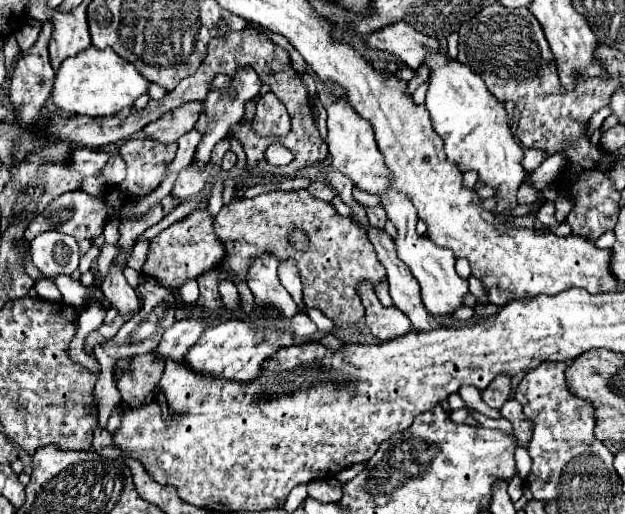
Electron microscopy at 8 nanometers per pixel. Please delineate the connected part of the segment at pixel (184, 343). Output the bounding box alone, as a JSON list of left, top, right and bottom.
[156,320,208,360]

